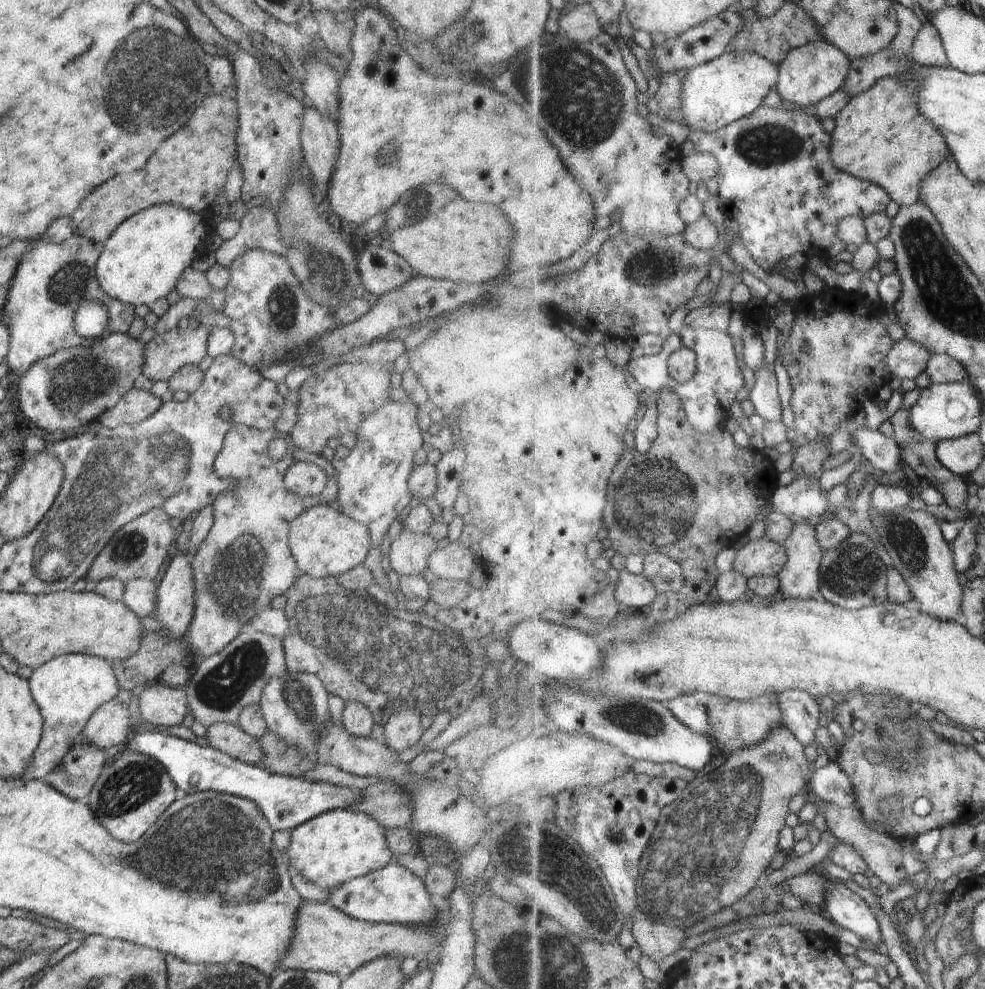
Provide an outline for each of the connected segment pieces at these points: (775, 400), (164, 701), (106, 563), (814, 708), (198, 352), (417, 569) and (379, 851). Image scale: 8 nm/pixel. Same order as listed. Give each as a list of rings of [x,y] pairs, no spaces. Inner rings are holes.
[[[765,363],[756,372],[755,387],[750,399],[755,406],[756,415],[768,421],[782,421],[782,402],[780,401],[780,382],[773,370],[770,370]]]
[[[160,681],[152,682],[139,695],[139,717],[154,726],[182,724],[188,710],[184,689],[174,689]]]
[[[154,507],[148,512],[119,528],[102,552],[95,558],[86,574],[85,580],[100,582],[105,578],[118,578],[124,584],[134,577],[144,577],[154,580],[160,572],[162,562],[169,555],[168,549],[175,541],[178,530],[170,525],[170,517],[160,507]]]
[[[790,689],[780,696],[783,710],[783,724],[788,727],[805,744],[816,746],[816,736],[820,730],[820,710],[810,693],[801,690]]]
[[[174,327],[156,334],[145,344],[143,375],[153,381],[168,381],[179,368],[198,365],[207,355],[211,328],[214,327]]]
[[[406,528],[402,529],[387,552],[391,568],[400,576],[420,574],[427,570],[428,555],[437,549],[436,544],[437,541],[429,533],[414,534]]]
[[[352,809],[329,810],[293,828],[285,854],[306,880],[331,890],[360,875],[384,868],[395,859],[384,831],[385,828],[372,815]]]

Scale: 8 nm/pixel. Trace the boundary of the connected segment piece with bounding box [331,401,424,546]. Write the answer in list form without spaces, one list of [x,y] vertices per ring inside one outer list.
[[[390,401],[377,408],[365,418],[362,426],[357,430],[357,444],[345,460],[334,458],[331,463],[337,472],[338,504],[337,507],[368,529],[371,546],[382,545],[386,538],[386,531],[390,524],[398,518],[403,505],[408,504],[411,492],[408,488],[410,473],[416,467],[416,454],[423,450],[423,441],[417,423],[417,405],[412,401]]]

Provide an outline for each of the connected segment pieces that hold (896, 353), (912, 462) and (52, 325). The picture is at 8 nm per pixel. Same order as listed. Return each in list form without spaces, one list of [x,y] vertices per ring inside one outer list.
[[[906,337],[896,343],[889,354],[889,365],[893,368],[893,376],[916,379],[929,367],[933,352],[917,340]]]
[[[900,408],[891,419],[894,424],[894,438],[898,441],[903,452],[903,458],[907,464],[918,474],[921,479],[928,480],[932,486],[944,494],[946,502],[954,508],[965,510],[965,504],[969,499],[968,484],[963,476],[952,472],[939,457],[938,442],[926,436],[920,429],[914,426],[911,417],[911,408]]]
[[[74,234],[68,243],[54,243],[49,237],[39,238],[33,249],[24,255],[19,262],[13,278],[7,301],[2,308],[1,317],[4,318],[10,331],[9,351],[5,358],[13,380],[25,375],[28,369],[41,358],[54,354],[63,348],[77,347],[85,343],[74,328],[74,317],[82,301],[96,301],[102,303],[110,318],[108,328],[112,333],[126,333],[135,319],[135,307],[122,304],[118,299],[106,294],[97,281],[95,266],[103,249],[103,243],[94,242],[86,237]]]

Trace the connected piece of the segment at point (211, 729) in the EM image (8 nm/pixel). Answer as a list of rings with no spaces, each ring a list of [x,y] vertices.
[[[217,722],[206,727],[208,747],[228,754],[233,759],[249,765],[261,761],[261,748],[258,741],[238,725]]]

